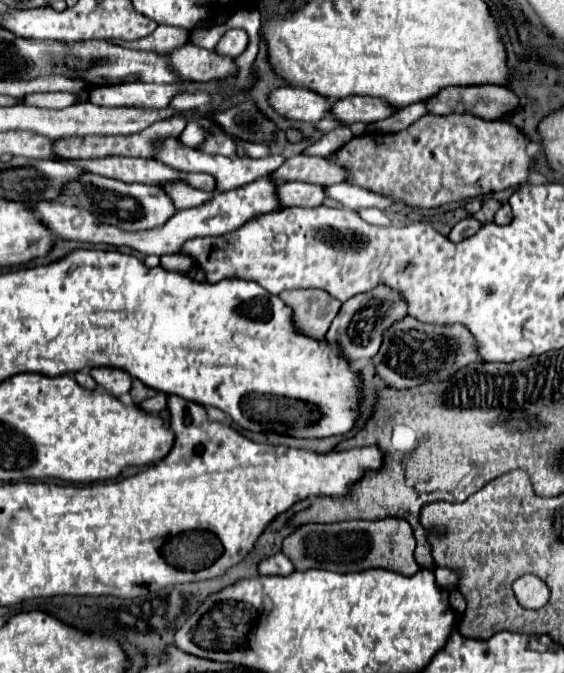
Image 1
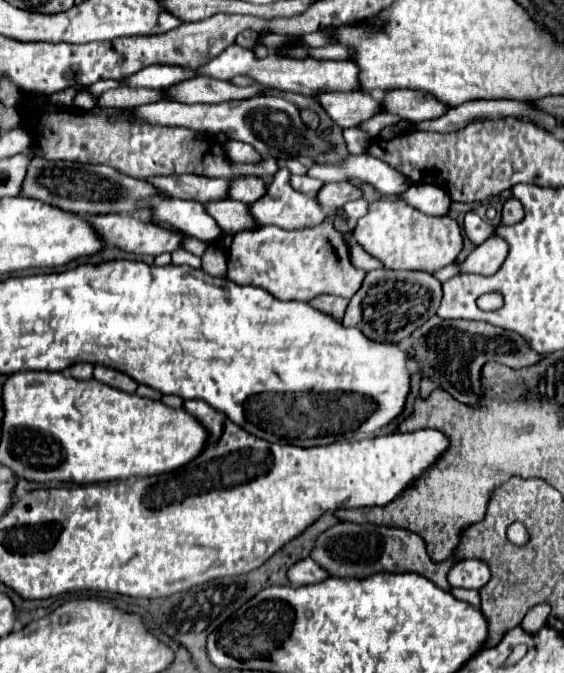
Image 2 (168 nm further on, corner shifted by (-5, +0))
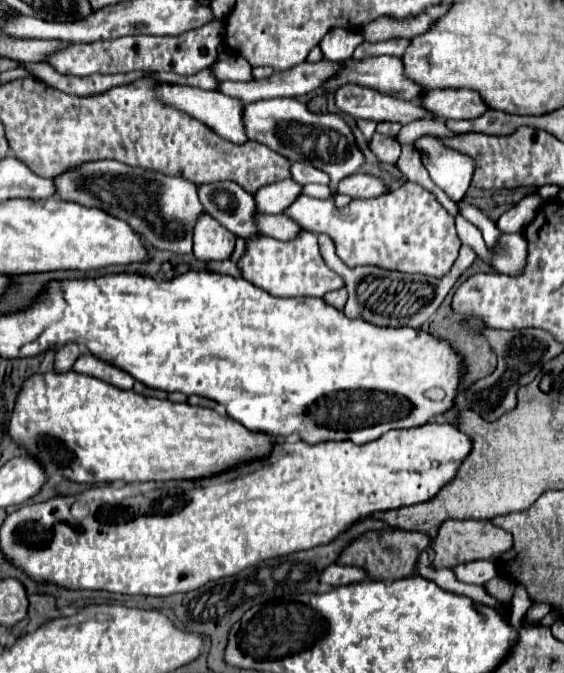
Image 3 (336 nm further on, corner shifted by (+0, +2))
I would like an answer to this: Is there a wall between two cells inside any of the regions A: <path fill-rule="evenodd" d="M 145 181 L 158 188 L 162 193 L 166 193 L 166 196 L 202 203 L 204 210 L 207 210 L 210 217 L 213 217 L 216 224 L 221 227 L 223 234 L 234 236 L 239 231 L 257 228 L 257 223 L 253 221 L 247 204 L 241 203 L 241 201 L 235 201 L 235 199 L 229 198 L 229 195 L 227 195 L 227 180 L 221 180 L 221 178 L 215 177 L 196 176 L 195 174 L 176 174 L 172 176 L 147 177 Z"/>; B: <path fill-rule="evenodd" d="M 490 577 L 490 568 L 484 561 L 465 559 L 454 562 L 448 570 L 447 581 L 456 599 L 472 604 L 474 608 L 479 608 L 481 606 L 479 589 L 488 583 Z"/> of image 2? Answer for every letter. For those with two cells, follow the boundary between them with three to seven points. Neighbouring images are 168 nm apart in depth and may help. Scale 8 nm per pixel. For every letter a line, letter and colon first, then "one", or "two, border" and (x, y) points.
A: two, border (228, 198), (208, 200), (203, 204)
B: two, border (451, 588), (461, 587), (478, 590)

